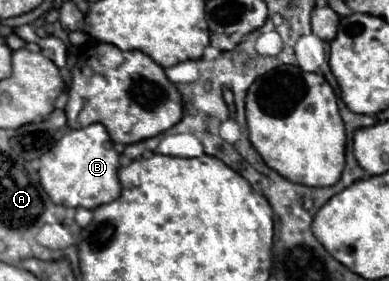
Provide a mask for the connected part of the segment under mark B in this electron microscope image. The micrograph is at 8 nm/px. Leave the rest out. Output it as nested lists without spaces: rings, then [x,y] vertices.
[[[96,122],[80,130],[68,130],[46,154],[40,156],[38,174],[42,188],[54,204],[94,210],[96,206],[116,200],[122,192],[118,180],[118,160],[120,156],[114,150],[114,142],[110,140],[106,128]]]

